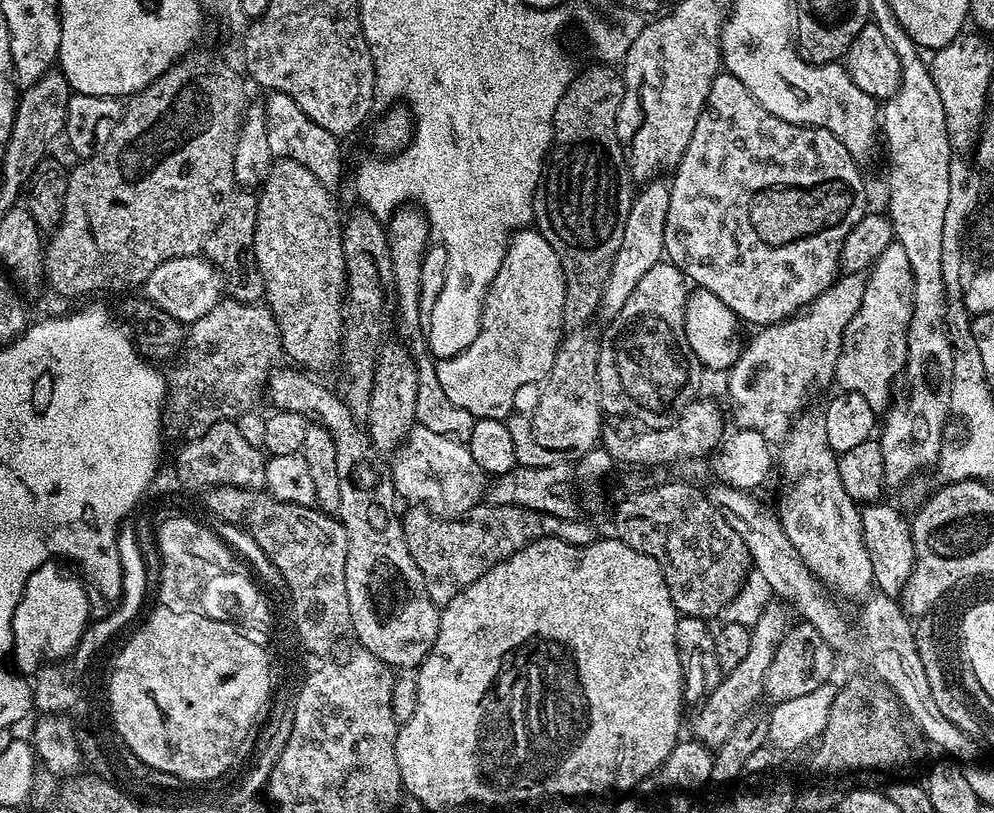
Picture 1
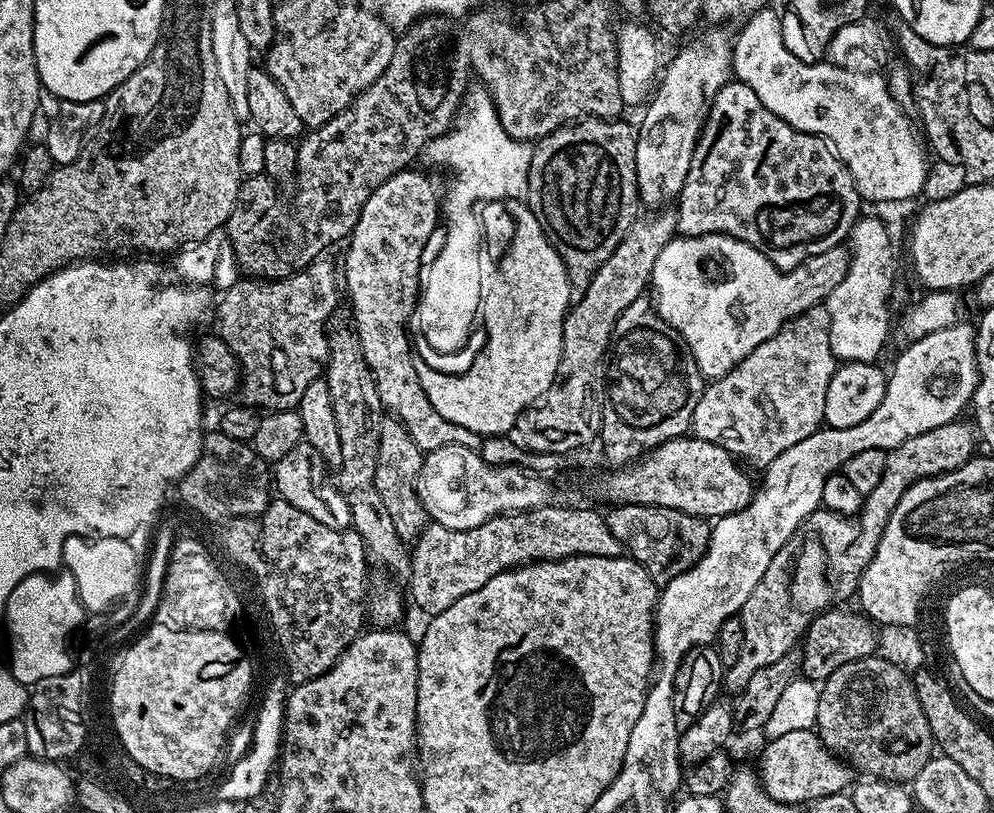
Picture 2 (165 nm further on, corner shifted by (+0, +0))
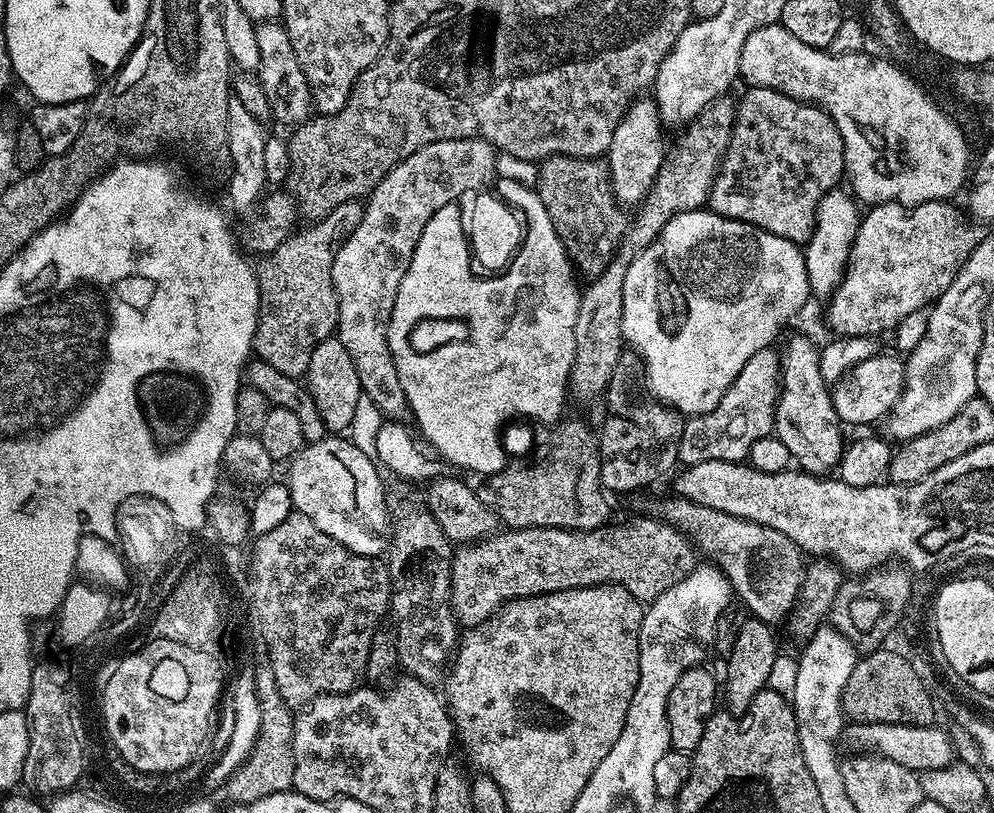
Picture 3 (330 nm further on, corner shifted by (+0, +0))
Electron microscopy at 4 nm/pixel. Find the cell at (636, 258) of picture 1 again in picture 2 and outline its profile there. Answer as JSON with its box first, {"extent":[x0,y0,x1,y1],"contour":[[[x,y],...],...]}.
{"extent":[636,30,733,210],"contour":[[[708,30],[701,40],[688,44],[663,69],[646,107],[643,109],[644,117],[638,123],[636,133],[636,181],[640,191],[641,205],[656,210],[669,202],[675,201],[680,195],[682,186],[686,182],[686,174],[690,174],[690,162],[694,158],[694,150],[700,141],[700,132],[704,129],[704,122],[712,107],[712,99],[718,90],[727,84],[732,71],[732,45],[733,41],[724,30]]]}

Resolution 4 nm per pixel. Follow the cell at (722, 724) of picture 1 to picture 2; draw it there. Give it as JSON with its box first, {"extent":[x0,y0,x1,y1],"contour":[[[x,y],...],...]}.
{"extent":[722,419,978,695],"contour":[[[963,419],[951,420],[946,426],[934,426],[934,430],[926,430],[926,434],[914,434],[914,438],[906,438],[902,446],[892,449],[886,458],[886,470],[882,470],[882,478],[874,490],[864,496],[864,506],[855,518],[839,516],[836,512],[817,510],[807,516],[798,526],[798,530],[774,554],[770,566],[766,566],[766,574],[738,613],[743,628],[742,649],[734,666],[725,669],[722,676],[724,690],[739,695],[746,688],[752,675],[766,666],[779,660],[797,647],[807,632],[810,622],[823,611],[845,603],[857,595],[860,586],[860,575],[866,570],[868,563],[876,556],[882,534],[886,530],[886,522],[890,522],[890,514],[894,514],[894,506],[902,502],[902,494],[914,486],[914,482],[925,480],[931,476],[941,476],[950,470],[958,470],[967,460],[973,459],[978,448],[978,436],[971,423],[963,424]]]}

